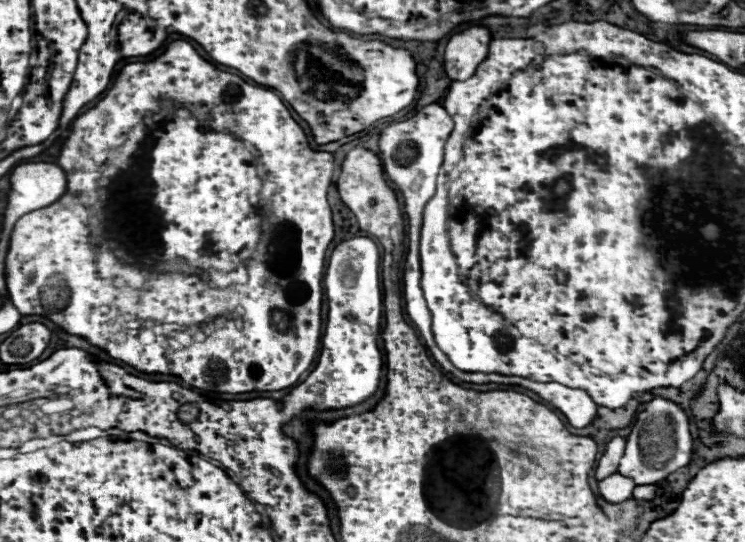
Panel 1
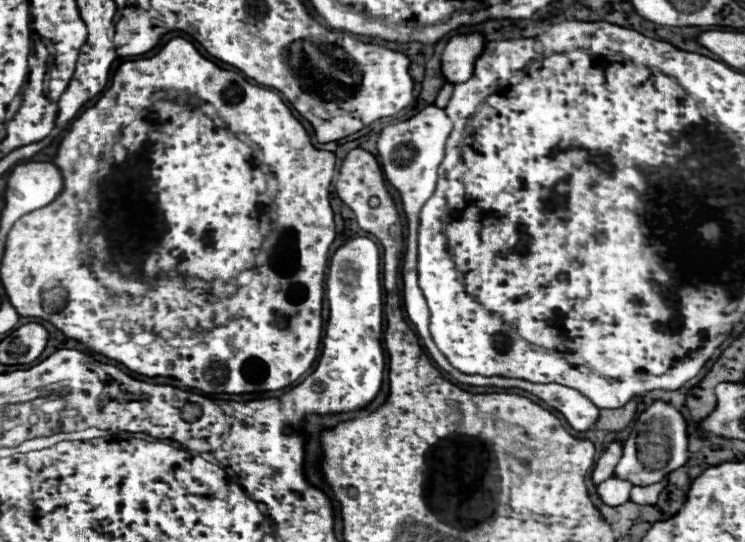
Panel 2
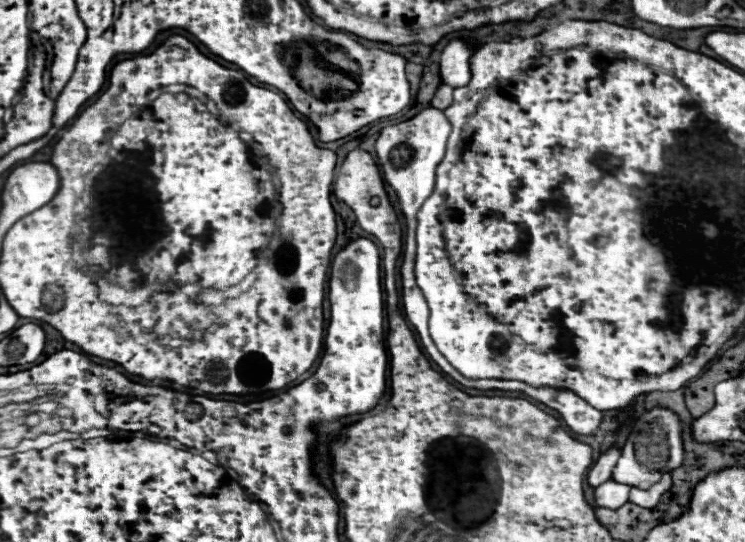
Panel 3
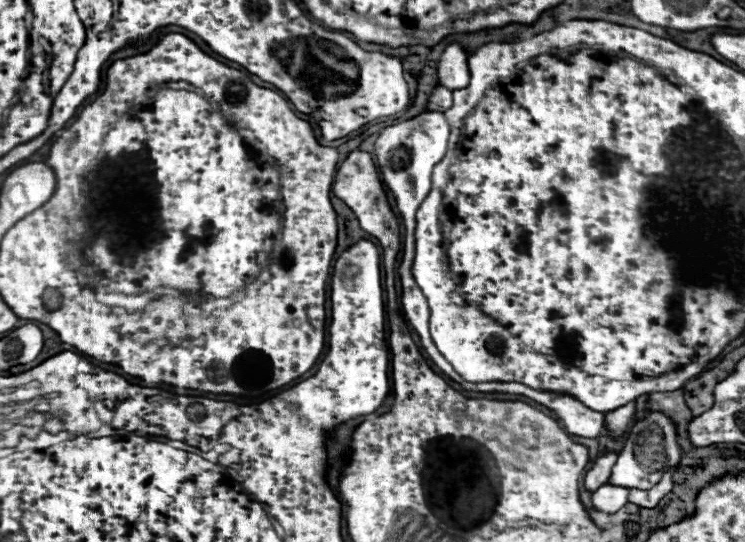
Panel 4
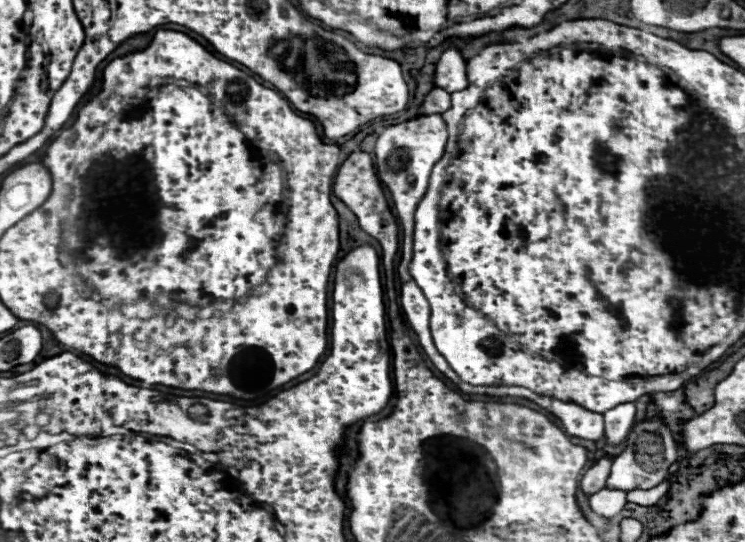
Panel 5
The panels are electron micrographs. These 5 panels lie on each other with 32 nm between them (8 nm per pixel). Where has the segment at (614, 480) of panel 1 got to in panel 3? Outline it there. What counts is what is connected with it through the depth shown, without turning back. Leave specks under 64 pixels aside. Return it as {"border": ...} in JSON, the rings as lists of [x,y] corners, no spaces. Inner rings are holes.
{"border":[[[608,480],[606,484],[600,484],[594,492],[596,496],[596,504],[598,506],[606,506],[606,508],[620,508],[622,504],[628,502],[628,492],[630,486],[626,484],[618,484],[614,480]]]}

